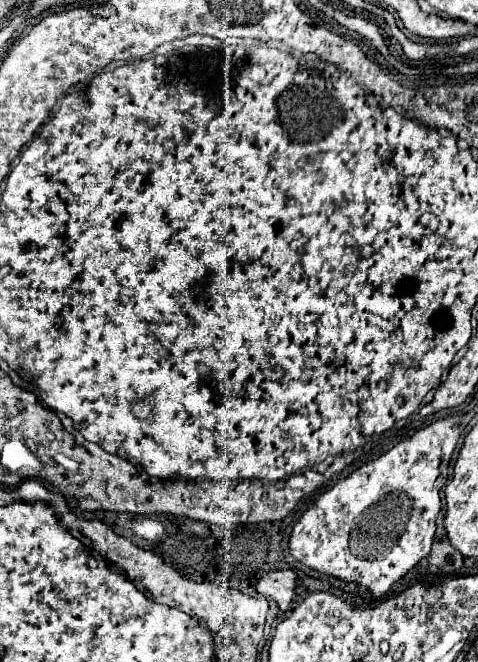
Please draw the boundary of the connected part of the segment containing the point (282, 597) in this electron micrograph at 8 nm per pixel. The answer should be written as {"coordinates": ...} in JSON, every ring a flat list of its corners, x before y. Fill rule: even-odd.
{"coordinates":[[274,570,264,574,258,580,256,590,266,596,272,598,282,612,288,610,292,598,294,598,294,590,296,590,296,574,292,570]]}

